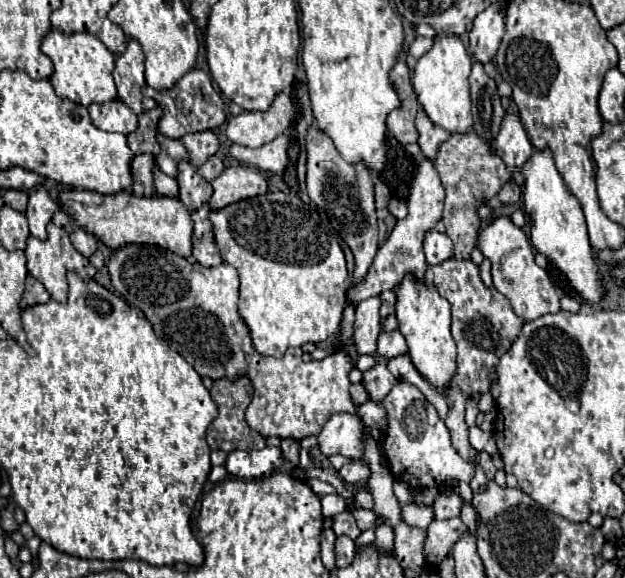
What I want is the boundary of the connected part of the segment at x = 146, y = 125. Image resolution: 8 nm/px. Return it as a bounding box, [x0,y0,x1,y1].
[128,109,160,155]

